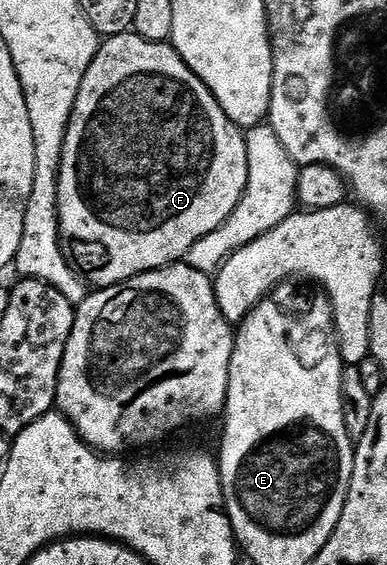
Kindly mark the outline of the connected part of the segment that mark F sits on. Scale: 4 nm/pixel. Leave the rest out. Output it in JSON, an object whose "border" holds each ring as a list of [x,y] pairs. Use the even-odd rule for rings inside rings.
{"border":[[[125,33],[123,35],[110,35],[101,42],[98,53],[94,57],[94,61],[90,65],[90,69],[86,69],[86,77],[82,79],[82,89],[78,91],[78,101],[72,110],[72,116],[68,122],[68,132],[66,133],[66,141],[64,142],[64,153],[62,165],[60,166],[60,177],[58,179],[58,213],[60,214],[60,234],[65,240],[73,239],[76,243],[85,243],[88,247],[80,247],[76,251],[76,259],[74,255],[74,263],[78,268],[81,276],[89,284],[95,285],[97,288],[113,287],[116,283],[124,283],[128,279],[133,279],[135,275],[141,275],[147,271],[157,271],[160,267],[173,266],[187,256],[188,251],[202,237],[206,237],[210,233],[214,233],[214,229],[218,229],[224,222],[228,220],[230,215],[234,213],[234,209],[242,201],[244,190],[248,185],[248,140],[245,132],[237,127],[235,123],[230,121],[230,117],[226,117],[226,113],[220,108],[220,103],[212,96],[212,90],[205,85],[198,76],[192,72],[186,65],[186,61],[172,46],[171,42],[155,43],[154,41],[146,41],[141,35],[135,33]]]}

